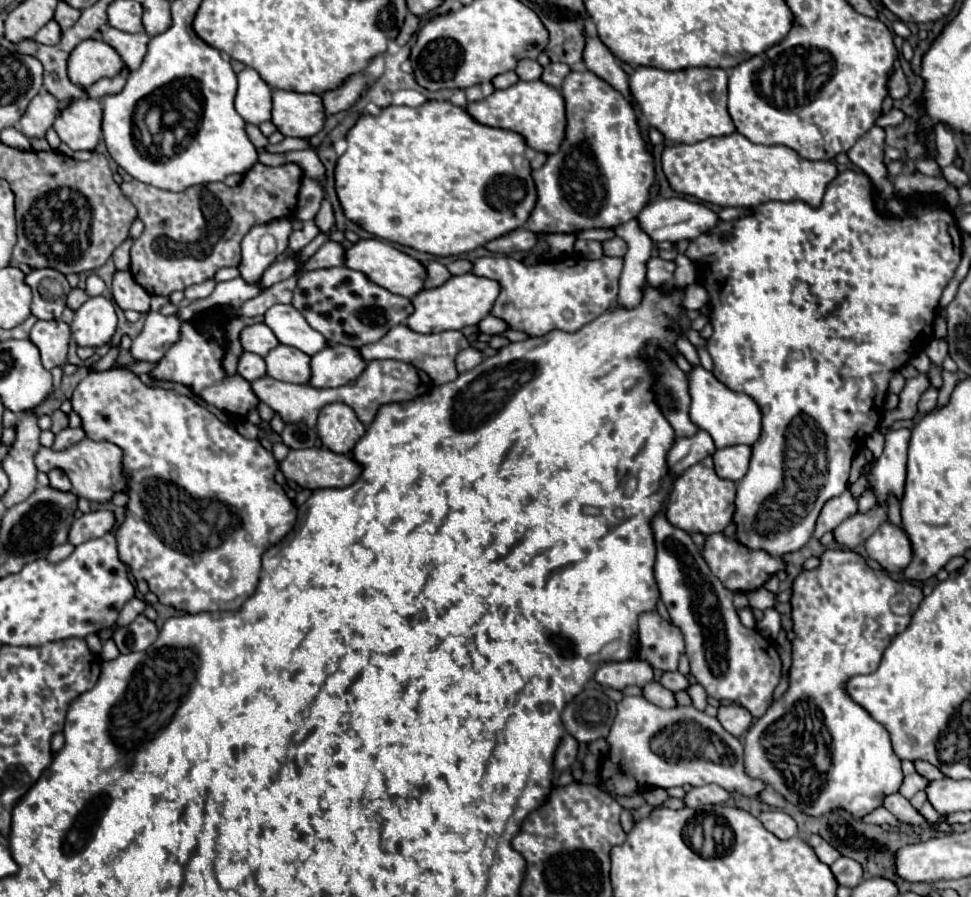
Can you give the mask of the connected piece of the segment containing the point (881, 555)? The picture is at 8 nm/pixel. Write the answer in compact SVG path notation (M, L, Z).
M883 522L865 542L869 558L879 562L885 572L899 574L907 568L913 558L913 548L909 536L889 522Z

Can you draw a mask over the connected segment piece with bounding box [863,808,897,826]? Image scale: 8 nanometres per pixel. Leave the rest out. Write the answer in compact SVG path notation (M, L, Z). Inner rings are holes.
M885 808L881 810L875 810L873 814L869 814L869 818L863 818L865 822L873 822L873 824L891 824L891 826L897 826L897 820L893 818L893 814L889 814Z

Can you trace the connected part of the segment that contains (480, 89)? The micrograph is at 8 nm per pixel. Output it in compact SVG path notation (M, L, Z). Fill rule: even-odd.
M477 84L477 86L471 86L471 88L465 90L469 102L483 100L483 98L487 98L491 92L493 92L493 86L491 86L491 84Z

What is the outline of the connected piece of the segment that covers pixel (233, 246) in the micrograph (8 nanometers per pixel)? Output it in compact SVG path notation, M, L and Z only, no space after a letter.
M255 164L241 180L239 186L229 188L223 182L207 182L189 186L183 192L161 190L137 180L121 182L121 192L133 202L137 208L137 218L143 222L143 234L131 246L131 274L137 284L141 284L149 294L169 296L175 290L185 290L191 284L199 284L223 266L239 266L241 262L241 240L255 224L265 224L277 218L285 218L295 214L297 192L301 186L303 170L297 164L283 164L277 168Z

